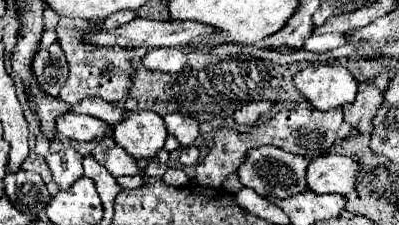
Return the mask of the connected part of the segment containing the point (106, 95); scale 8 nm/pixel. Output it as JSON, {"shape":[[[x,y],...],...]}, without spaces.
{"shape":[[[61,17],[59,25],[57,25],[57,39],[61,49],[65,51],[67,63],[69,63],[69,79],[67,83],[61,87],[59,97],[69,105],[75,107],[75,103],[87,99],[87,97],[101,97],[109,103],[121,103],[127,93],[129,93],[129,85],[131,85],[131,55],[133,51],[123,49],[123,47],[93,47],[93,45],[85,45],[81,41],[81,37],[91,31],[91,21],[81,21],[81,19],[67,19]]]}

